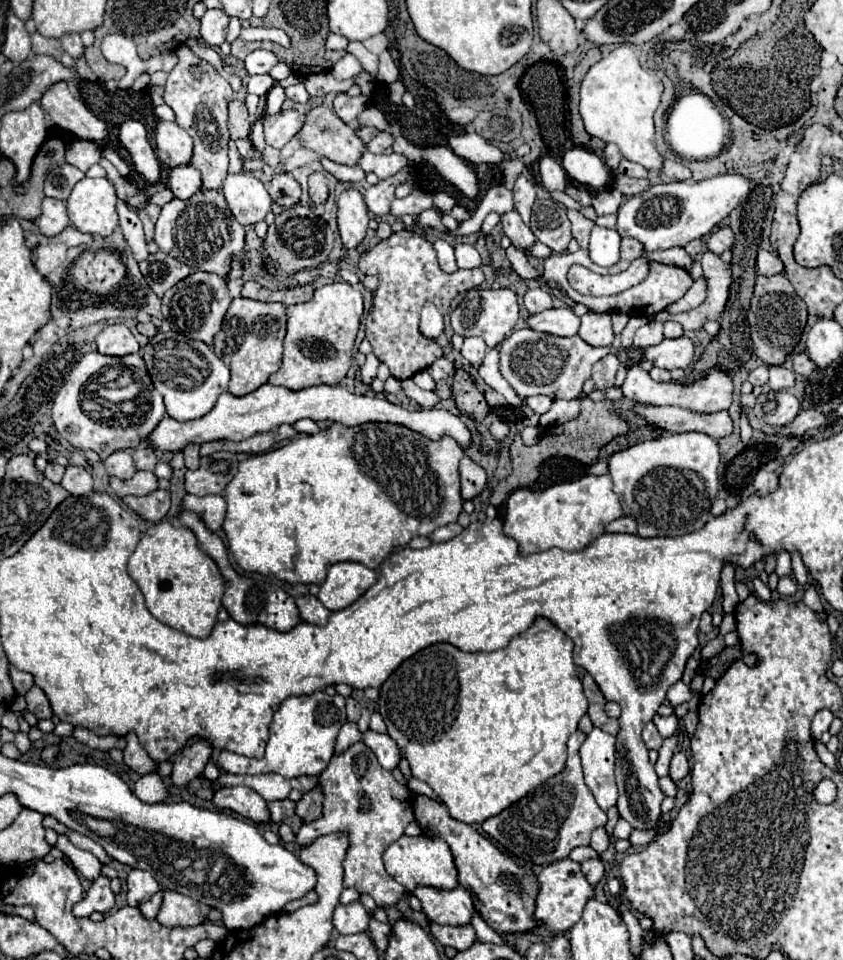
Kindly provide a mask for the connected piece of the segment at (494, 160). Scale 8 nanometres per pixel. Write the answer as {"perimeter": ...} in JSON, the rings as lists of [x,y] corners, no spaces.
{"perimeter":[[[474,131],[451,135],[447,138],[447,143],[456,155],[476,165],[482,163],[498,164],[509,159],[506,153],[488,145],[484,141],[484,137],[480,137]]]}

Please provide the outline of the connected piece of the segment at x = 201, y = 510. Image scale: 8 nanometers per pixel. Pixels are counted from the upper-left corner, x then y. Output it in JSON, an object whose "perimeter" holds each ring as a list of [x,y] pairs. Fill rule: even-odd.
{"perimeter":[[[186,495],[182,501],[182,509],[194,511],[210,531],[222,533],[224,517],[226,517],[226,501],[222,495],[206,495],[206,497],[196,497],[196,495]]]}

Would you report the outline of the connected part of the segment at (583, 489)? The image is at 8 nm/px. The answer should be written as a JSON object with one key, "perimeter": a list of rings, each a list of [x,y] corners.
{"perimeter":[[[584,475],[582,479],[552,485],[542,493],[530,489],[516,489],[506,501],[504,533],[520,543],[524,555],[540,553],[552,547],[564,551],[580,551],[594,537],[604,533],[604,525],[622,515],[620,499],[612,491],[608,475]]]}

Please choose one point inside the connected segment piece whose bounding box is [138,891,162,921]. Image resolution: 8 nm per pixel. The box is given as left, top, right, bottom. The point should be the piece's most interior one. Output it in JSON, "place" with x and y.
{"place":[149,908]}

